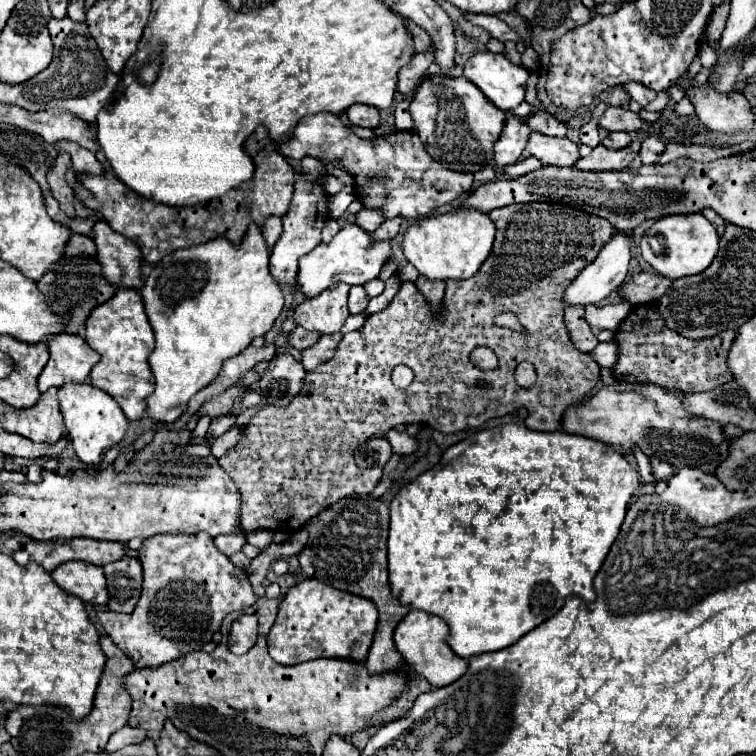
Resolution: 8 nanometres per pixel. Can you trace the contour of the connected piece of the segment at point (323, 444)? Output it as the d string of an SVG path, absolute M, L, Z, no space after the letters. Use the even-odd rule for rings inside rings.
M546 201L516 203L494 209L490 211L490 219L496 225L492 257L486 259L472 279L450 279L446 283L442 313L434 313L418 293L416 285L404 281L386 309L368 315L362 329L342 337L332 359L306 373L304 389L288 407L268 405L258 411L248 425L244 425L244 447L236 447L236 451L230 451L224 459L220 459L220 465L244 495L244 533L256 529L298 531L308 523L308 519L336 503L336 499L344 499L352 493L372 493L382 477L382 469L360 469L354 461L354 451L376 433L408 423L430 425L440 433L456 433L468 427L480 427L488 419L502 417L520 407L528 409L530 429L556 431L564 409L572 403L580 403L584 395L594 389L600 377L600 367L590 357L580 357L582 353L568 337L568 329L562 319L564 289L590 261L596 259L600 247L608 243L616 229L608 223L608 219L580 209L564 209L558 203ZM500 311L516 313L524 331L518 333L494 327L492 319ZM476 345L486 345L498 355L500 367L496 371L482 373L474 369L468 355ZM522 361L530 361L538 375L536 383L528 389L514 381L516 365ZM400 363L412 367L414 371L414 381L404 391L394 387L390 381L392 369Z

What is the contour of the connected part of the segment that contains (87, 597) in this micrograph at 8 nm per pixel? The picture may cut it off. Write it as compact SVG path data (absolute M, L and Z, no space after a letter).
M68 561L52 571L52 579L70 595L76 595L84 603L106 605L108 589L104 571L98 565L88 565L80 561Z

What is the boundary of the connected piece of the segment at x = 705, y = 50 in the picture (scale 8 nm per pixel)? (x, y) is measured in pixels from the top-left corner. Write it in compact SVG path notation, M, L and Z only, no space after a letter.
M703 43L700 46L699 58L700 58L702 67L710 68L717 61L717 53L713 48Z

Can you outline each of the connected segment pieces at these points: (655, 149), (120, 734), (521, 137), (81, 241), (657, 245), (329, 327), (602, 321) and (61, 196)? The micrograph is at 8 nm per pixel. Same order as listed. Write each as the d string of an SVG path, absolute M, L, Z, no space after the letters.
M654 135L642 139L642 147L640 147L640 159L642 159L642 163L646 163L646 165L658 163L658 157L664 151L664 147L666 147L664 141L660 141Z
M126 725L126 727L122 727L120 731L116 731L116 733L110 737L110 741L108 741L108 745L106 745L106 753L118 751L118 749L122 749L124 745L140 743L140 741L144 741L144 739L146 739L146 731Z
M508 117L500 139L494 145L494 165L502 171L504 167L518 163L526 141L530 135L530 127L526 125L526 121L518 119L518 117Z
M70 235L70 241L66 243L66 255L96 255L94 241L86 235Z
M702 213L666 215L644 233L640 249L646 263L650 263L660 275L668 279L680 279L702 273L714 261L718 253L718 233Z
M334 283L320 295L304 299L292 313L292 319L308 331L336 333L342 329L346 317L350 315L346 305L348 291L350 285Z
M618 303L618 305L606 305L606 307L597 307L594 304L586 305L586 321L598 329L612 329L620 327L620 323L628 317L632 311L630 303Z
M60 153L52 171L48 173L48 183L52 189L52 195L56 197L58 203L62 203L62 209L66 215L74 217L74 191L66 181L66 171L70 169L70 155L68 153Z

